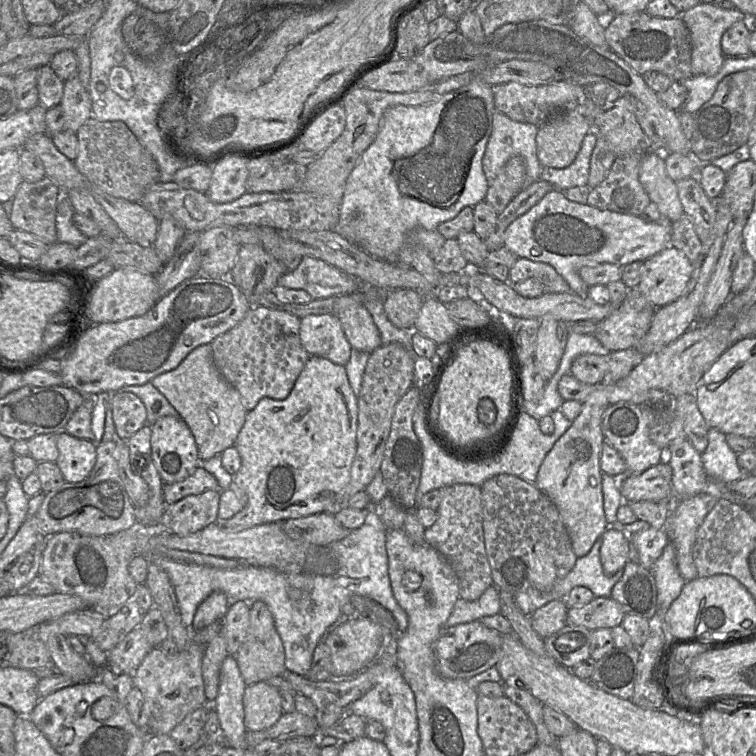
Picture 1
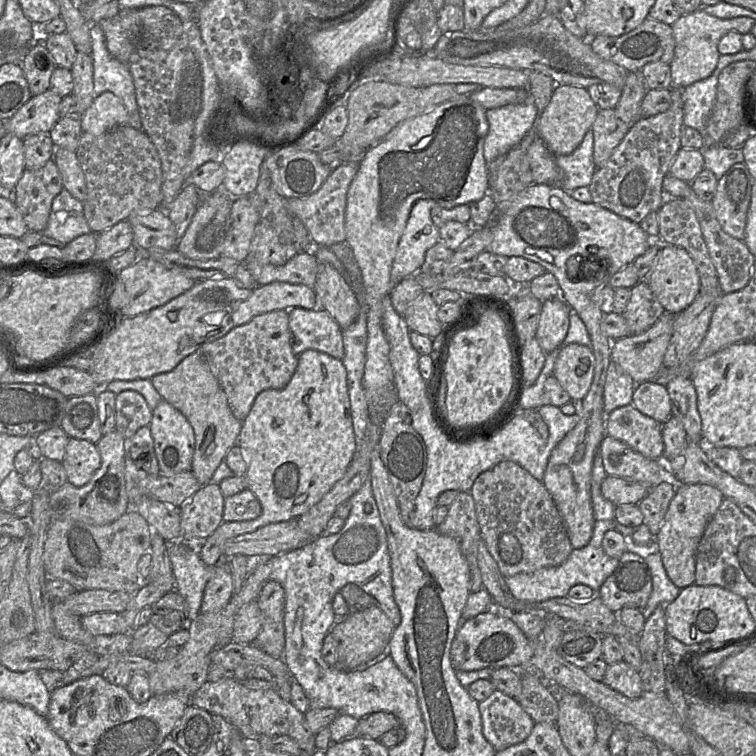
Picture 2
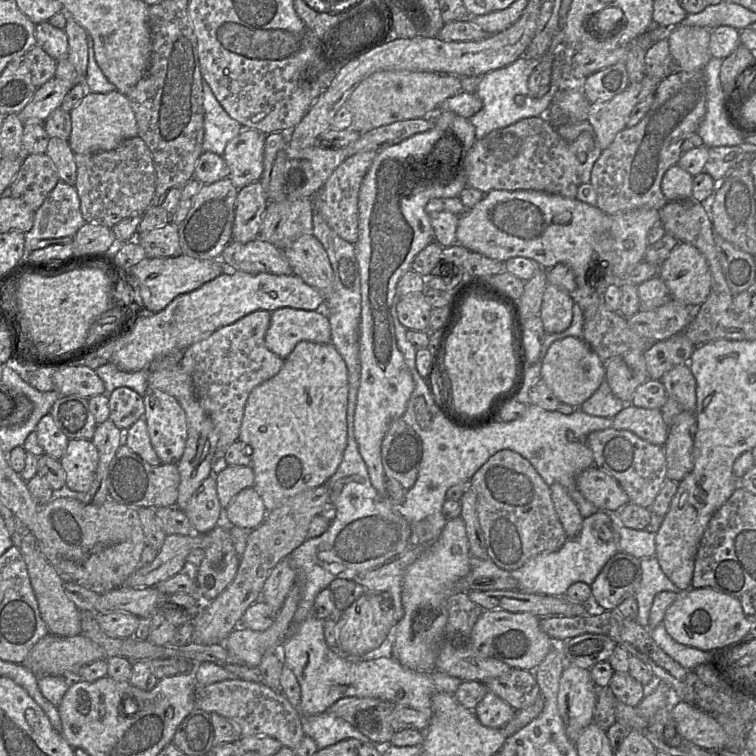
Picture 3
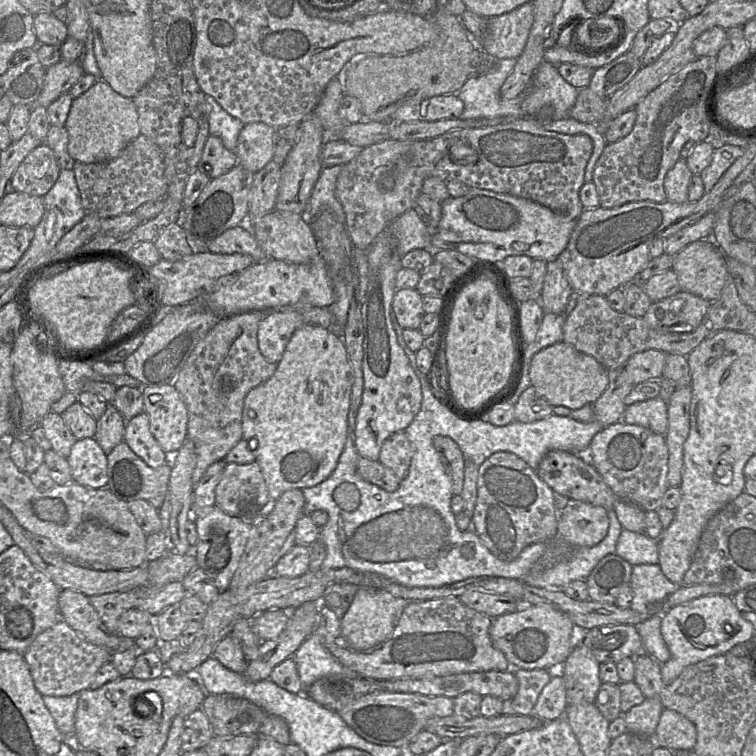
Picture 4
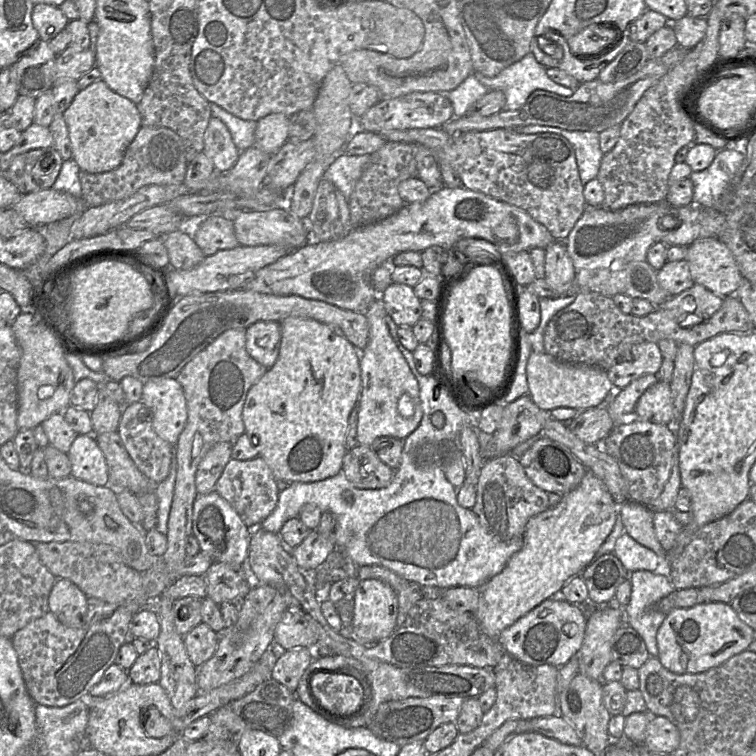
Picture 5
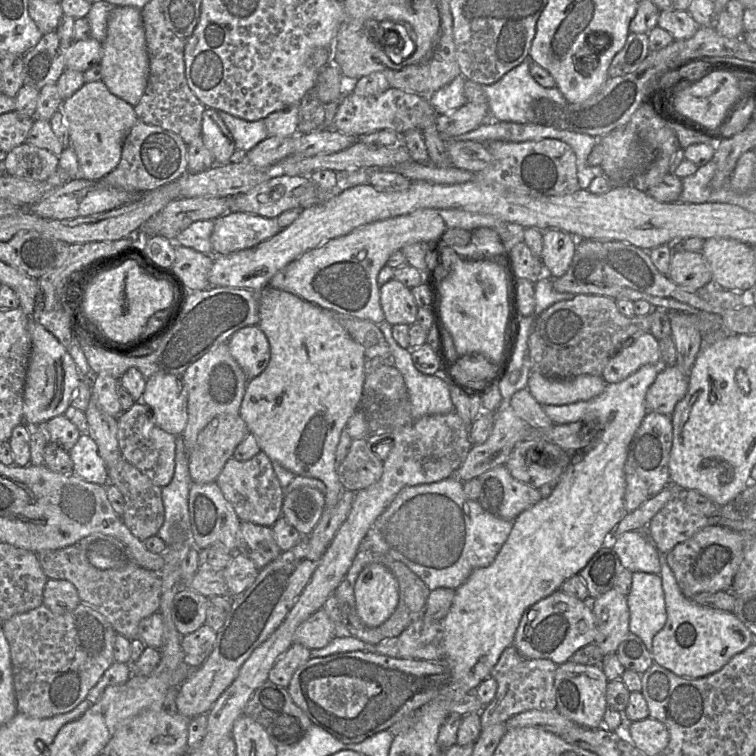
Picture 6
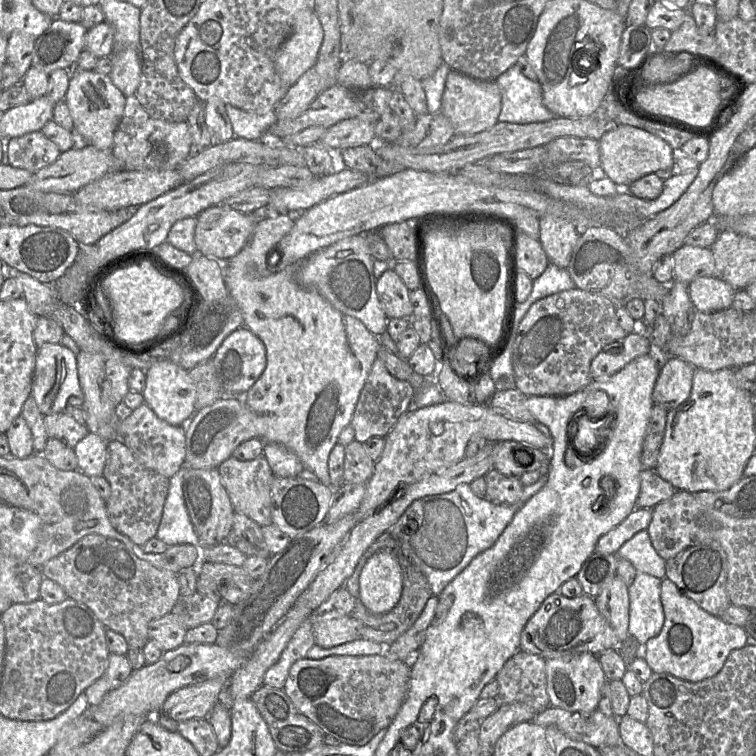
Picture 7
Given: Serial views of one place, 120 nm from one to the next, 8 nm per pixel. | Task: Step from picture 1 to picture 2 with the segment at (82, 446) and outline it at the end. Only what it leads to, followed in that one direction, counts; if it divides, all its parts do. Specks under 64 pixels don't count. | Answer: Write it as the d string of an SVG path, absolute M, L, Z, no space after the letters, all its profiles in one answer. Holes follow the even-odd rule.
M69 438L61 461L67 482L75 487L87 484L101 465L96 445L87 441Z

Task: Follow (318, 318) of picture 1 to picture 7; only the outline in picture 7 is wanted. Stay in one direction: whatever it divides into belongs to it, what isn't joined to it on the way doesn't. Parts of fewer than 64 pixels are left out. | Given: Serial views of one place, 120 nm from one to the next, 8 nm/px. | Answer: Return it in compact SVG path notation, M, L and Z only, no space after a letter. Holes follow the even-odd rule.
M245 326L228 335L211 359L224 395L241 398L261 376L267 361L265 345Z

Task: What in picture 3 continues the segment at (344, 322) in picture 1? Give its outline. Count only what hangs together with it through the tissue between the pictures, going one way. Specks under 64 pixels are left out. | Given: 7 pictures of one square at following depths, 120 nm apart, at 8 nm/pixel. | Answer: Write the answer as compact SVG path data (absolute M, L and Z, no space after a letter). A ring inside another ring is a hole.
M313 234L303 235L282 251L292 272L318 290L326 302L333 289L334 273L319 240Z

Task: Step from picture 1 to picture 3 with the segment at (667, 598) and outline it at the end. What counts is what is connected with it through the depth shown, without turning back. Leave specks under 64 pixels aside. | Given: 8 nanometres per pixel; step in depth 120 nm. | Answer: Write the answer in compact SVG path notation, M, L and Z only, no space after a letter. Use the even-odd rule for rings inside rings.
M656 556L640 560L642 576L635 592L638 614L635 621L643 627L649 625L649 614L655 596L663 591L680 592L678 587L664 574Z

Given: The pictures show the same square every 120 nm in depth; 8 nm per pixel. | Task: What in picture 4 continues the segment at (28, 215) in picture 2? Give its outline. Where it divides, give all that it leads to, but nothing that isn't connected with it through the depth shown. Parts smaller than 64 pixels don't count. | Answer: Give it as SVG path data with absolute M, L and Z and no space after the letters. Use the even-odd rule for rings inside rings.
M43 143L21 162L10 184L16 192L43 197L56 183L60 170L54 152Z

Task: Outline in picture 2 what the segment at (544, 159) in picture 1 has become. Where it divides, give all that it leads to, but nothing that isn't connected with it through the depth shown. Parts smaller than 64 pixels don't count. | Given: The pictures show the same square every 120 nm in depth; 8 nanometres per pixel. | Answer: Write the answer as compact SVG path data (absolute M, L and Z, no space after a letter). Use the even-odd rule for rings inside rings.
M556 86L548 106L535 121L535 130L555 156L569 155L581 144L597 117L599 108L588 90L580 86Z

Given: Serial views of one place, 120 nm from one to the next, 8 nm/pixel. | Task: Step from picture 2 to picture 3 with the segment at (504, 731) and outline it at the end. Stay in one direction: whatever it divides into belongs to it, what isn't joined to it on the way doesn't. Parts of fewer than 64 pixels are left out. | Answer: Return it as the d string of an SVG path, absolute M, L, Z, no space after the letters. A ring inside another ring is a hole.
M488 691L474 712L483 726L499 729L513 719L516 711L497 695Z

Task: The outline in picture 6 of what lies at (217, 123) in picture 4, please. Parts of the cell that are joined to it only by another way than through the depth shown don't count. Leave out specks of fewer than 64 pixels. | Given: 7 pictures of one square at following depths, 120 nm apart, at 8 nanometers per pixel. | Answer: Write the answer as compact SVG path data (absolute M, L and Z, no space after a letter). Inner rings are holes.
M225 111L218 114L231 132L238 152L248 152L269 137L264 119L248 121Z

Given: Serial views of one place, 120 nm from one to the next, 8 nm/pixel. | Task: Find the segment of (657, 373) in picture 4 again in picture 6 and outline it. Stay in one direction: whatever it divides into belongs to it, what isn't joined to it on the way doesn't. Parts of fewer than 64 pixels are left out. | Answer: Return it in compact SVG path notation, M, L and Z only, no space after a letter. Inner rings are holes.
M644 332L632 338L634 342L624 349L621 345L605 366L601 376L607 384L625 380L644 365L660 366L659 342L652 333Z

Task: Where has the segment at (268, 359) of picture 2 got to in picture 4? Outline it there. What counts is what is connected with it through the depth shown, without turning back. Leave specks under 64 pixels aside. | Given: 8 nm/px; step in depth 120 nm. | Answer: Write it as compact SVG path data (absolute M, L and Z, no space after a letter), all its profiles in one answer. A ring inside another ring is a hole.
M244 312L222 317L195 346L173 385L188 411L187 439L195 447L197 462L192 474L194 485L207 468L224 460L227 453L243 439L244 399L254 387L275 372L277 363L267 361L258 347L257 332L263 312Z

